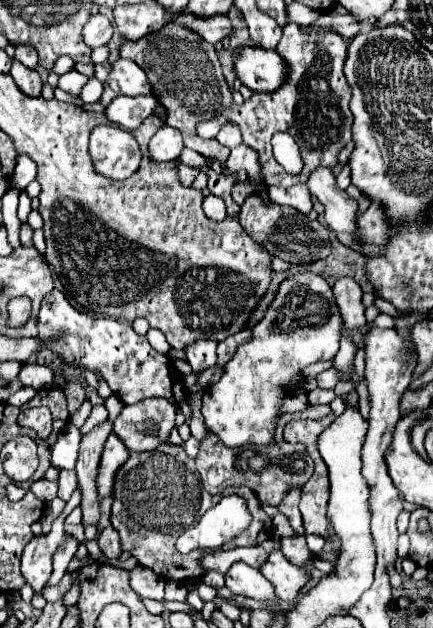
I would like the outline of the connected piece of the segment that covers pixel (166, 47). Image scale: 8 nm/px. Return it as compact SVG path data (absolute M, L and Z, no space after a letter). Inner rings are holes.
M165 26L135 42L125 42L121 48L121 58L133 60L147 72L153 96L165 106L167 124L183 134L183 144L191 150L197 150L205 158L215 156L221 162L223 174L232 174L225 166L229 148L221 146L217 140L199 138L197 134L199 122L211 120L211 116L217 116L217 112L221 114L233 102L231 90L223 78L221 64L215 54L215 46L203 42L203 38L199 38L199 34L191 34L191 30L183 30L181 26Z

